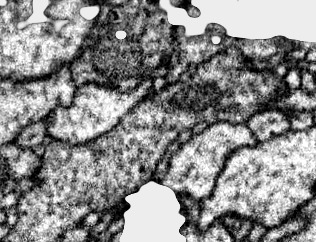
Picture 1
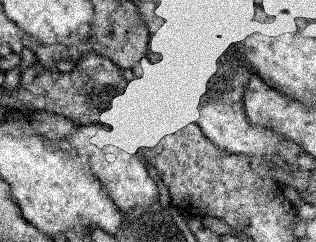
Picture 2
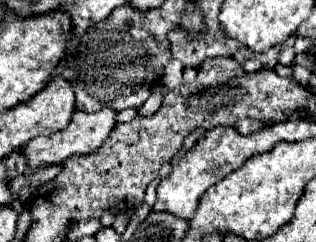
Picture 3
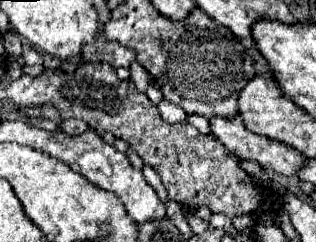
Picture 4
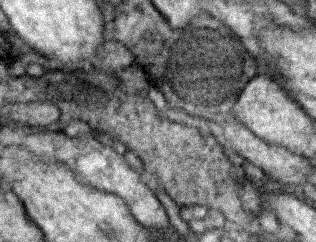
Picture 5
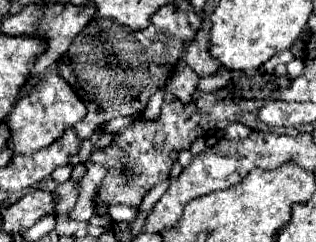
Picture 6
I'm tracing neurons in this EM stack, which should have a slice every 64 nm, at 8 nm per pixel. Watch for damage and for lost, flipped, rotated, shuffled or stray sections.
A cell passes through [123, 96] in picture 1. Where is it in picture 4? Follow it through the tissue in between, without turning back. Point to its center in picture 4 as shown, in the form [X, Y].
[234, 136]

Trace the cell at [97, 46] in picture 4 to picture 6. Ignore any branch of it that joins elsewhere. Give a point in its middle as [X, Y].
[198, 59]

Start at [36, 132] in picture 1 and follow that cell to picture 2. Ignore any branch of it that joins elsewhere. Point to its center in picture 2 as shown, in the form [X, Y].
[291, 154]

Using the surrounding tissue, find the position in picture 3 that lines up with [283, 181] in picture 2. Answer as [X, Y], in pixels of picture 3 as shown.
[32, 181]

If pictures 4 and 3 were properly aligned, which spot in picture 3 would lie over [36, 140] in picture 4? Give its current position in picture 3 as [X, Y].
[279, 140]

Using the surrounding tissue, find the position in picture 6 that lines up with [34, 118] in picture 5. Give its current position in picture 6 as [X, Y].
[281, 118]

